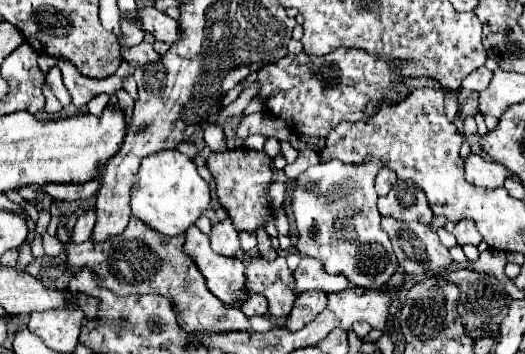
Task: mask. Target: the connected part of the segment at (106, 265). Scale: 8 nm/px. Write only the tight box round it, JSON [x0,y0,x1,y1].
[67,216,253,334]

